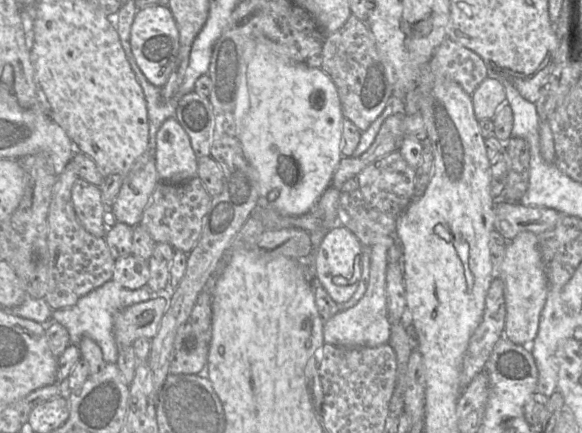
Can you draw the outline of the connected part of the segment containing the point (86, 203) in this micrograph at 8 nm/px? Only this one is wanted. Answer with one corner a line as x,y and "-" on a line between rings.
78,177
72,186
71,197
77,219
84,229
95,237
104,238
112,222
108,218
108,208
102,202
100,187

